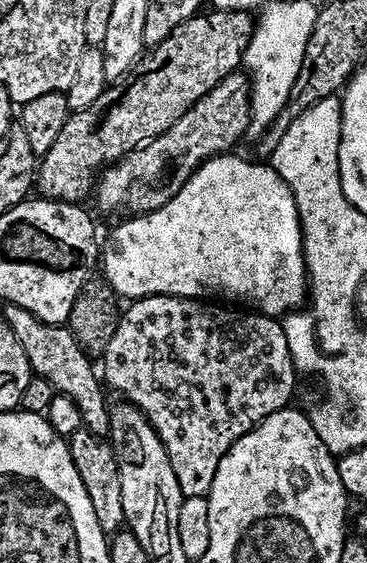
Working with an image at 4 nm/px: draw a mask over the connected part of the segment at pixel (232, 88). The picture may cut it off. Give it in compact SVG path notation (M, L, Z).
M235 70L219 82L214 89L208 90L175 125L154 140L148 140L141 147L127 153L121 160L101 169L96 180L98 208L102 212L126 212L122 214L145 214L155 212L160 206L172 199L182 189L184 182L194 171L212 156L220 156L231 151L230 148L246 131L252 128L250 111L250 82L247 73Z

